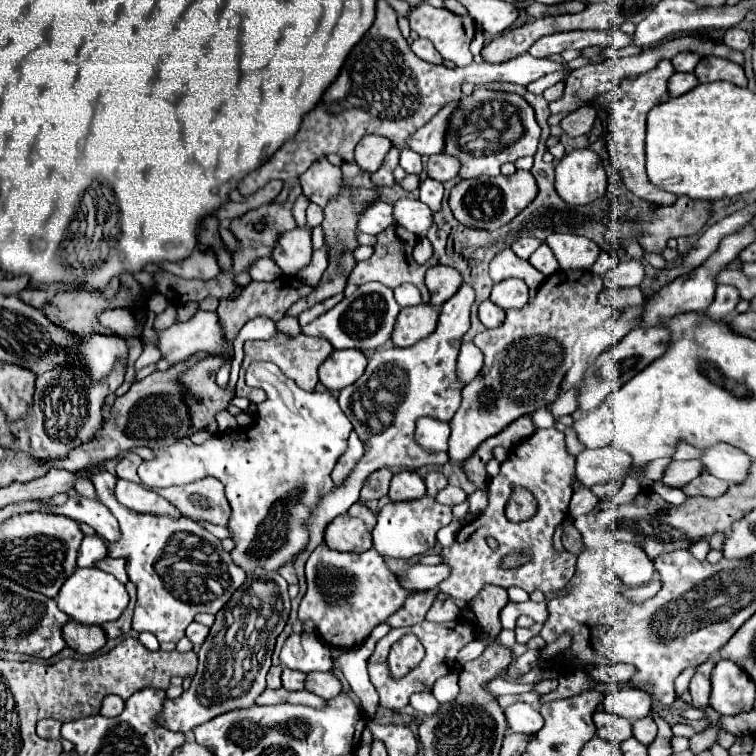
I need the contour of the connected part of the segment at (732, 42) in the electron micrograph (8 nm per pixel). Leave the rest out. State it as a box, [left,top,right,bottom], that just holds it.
[724,27,752,51]

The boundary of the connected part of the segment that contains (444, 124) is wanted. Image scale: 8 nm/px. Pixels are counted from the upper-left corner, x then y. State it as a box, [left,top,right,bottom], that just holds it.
[408,101,460,155]

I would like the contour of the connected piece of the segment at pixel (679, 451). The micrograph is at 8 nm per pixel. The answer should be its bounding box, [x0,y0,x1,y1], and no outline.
[672,443,702,459]

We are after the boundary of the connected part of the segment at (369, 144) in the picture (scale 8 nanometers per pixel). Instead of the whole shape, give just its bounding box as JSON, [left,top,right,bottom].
[356,135,392,173]

